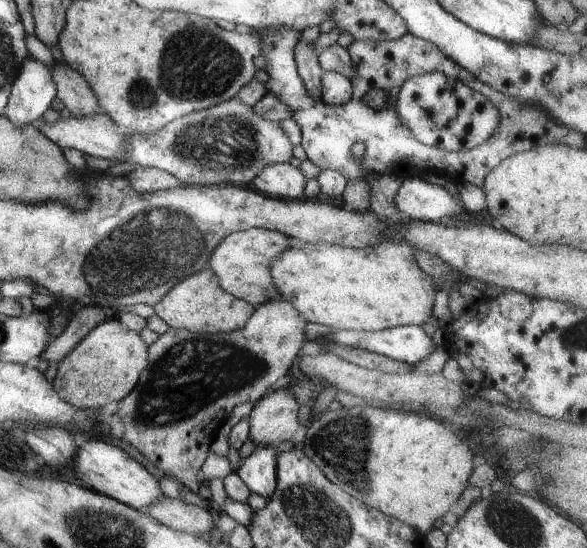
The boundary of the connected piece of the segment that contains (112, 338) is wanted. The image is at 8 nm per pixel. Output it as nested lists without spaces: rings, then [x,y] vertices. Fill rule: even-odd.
[[[118,318],[106,319],[60,361],[53,387],[60,398],[78,408],[100,409],[128,396],[148,363],[146,343],[140,333],[126,328]]]

